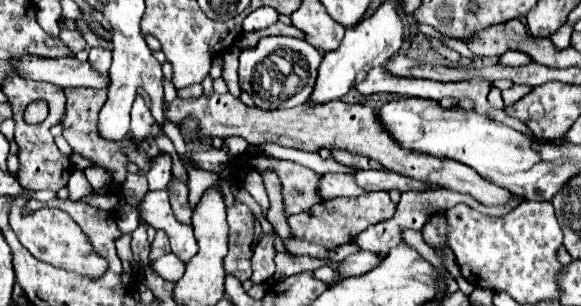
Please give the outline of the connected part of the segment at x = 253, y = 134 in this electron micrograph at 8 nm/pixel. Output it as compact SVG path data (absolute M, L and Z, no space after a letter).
M229 92L227 94L211 94L211 96L199 96L199 98L175 98L171 104L163 104L167 120L177 124L181 128L183 120L195 118L197 120L197 132L199 136L241 136L249 144L261 144L265 140L273 140L281 146L289 148L299 148L305 152L317 152L319 148L343 148L349 152L365 154L375 160L379 160L387 170L395 170L399 174L405 174L409 178L421 180L425 184L441 184L447 190L455 192L465 192L471 194L475 200L483 204L505 204L511 194L485 178L481 178L473 168L459 164L457 160L449 158L437 158L437 156L425 156L413 150L407 150L399 146L385 126L379 120L379 114L375 108L367 104L347 104L341 100L331 100L325 104L303 104L297 108L289 110L259 110L259 108L247 108L239 98L233 98Z

